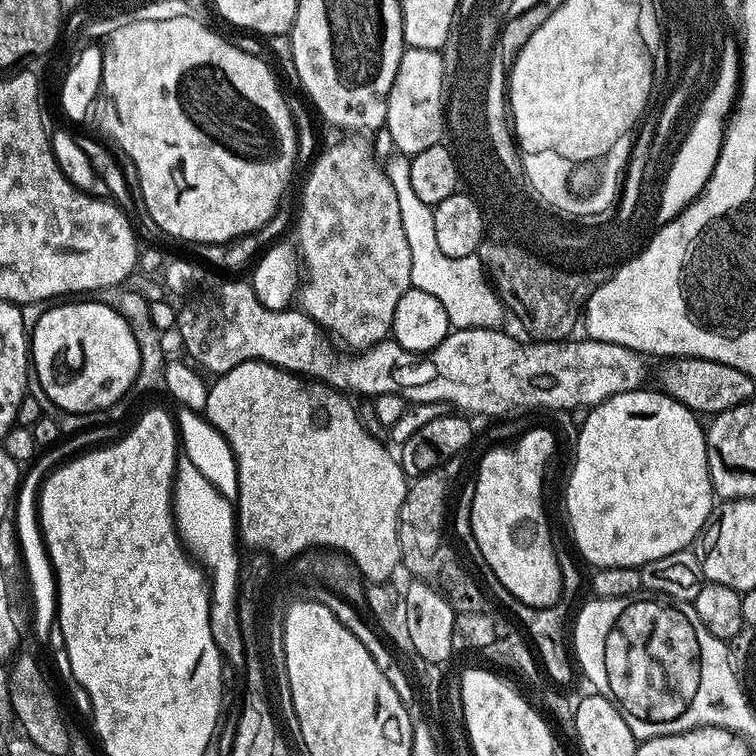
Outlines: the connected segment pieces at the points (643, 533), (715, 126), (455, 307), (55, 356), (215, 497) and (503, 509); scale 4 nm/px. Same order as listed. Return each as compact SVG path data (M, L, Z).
M637 390L623 392L617 396L611 396L608 400L595 405L587 413L584 425L576 436L576 461L572 464L572 473L568 476L568 485L564 488L564 508L568 511L568 524L572 527L572 540L576 548L596 568L609 568L610 566L630 566L639 568L646 562L654 562L654 558L666 558L666 554L683 552L704 531L708 517L714 507L714 493L712 491L712 479L708 473L708 442L705 429L700 428L697 413L691 412L686 406L682 406L674 397L663 391L648 392L649 390Z
M728 38L722 45L717 61L716 69L710 90L703 95L699 101L697 110L700 120L696 122L688 142L684 144L674 170L668 175L668 184L664 186L663 198L657 203L657 208L662 211L662 216L673 219L687 204L696 199L697 194L704 189L714 166L717 164L718 154L721 150L721 142L724 140L724 130L727 119L735 107L735 100L738 95L738 85L740 81L740 50L736 41Z
M392 154L386 163L386 171L394 186L394 194L398 194L398 210L402 210L402 230L406 230L406 242L410 245L410 278L412 287L426 290L433 298L442 302L442 310L446 310L446 318L453 329L457 328L499 328L503 329L506 304L493 299L492 292L484 287L483 276L476 260L469 256L450 258L443 256L438 250L438 242L434 238L433 205L422 202L418 194L410 186L411 159L403 154Z
M80 298L77 304L56 302L38 318L38 326L30 330L30 364L38 374L42 389L51 402L64 411L94 414L111 410L116 402L133 391L140 369L139 346L127 318L118 309L101 304L96 298Z
M181 455L176 461L176 479L174 481L172 505L176 517L176 528L187 551L195 556L210 573L210 630L218 646L221 657L238 670L243 669L242 630L239 628L239 616L236 613L237 588L239 586L241 549L238 547L238 512L233 501L228 500L206 477L190 462L190 458Z
M529 427L528 431L521 432L511 442L505 443L503 446L492 446L488 453L480 460L480 469L474 475L474 498L473 506L470 510L470 526L474 542L477 543L477 553L479 558L484 559L486 567L492 571L491 579L499 584L505 593L509 592L511 599L518 602L526 602L526 606L537 610L552 610L557 606L556 603L560 600L560 595L564 592L564 576L560 573L560 560L556 557L556 548L552 545L552 532L548 529L548 516L544 513L544 467L548 464L548 459L556 452L556 436L548 428Z

